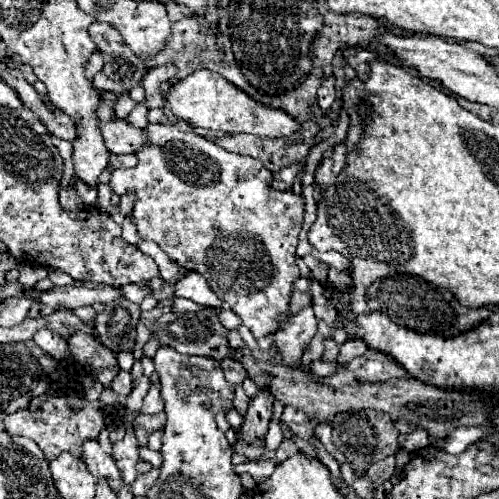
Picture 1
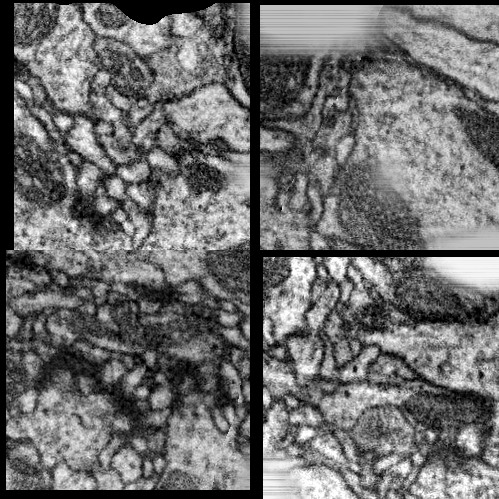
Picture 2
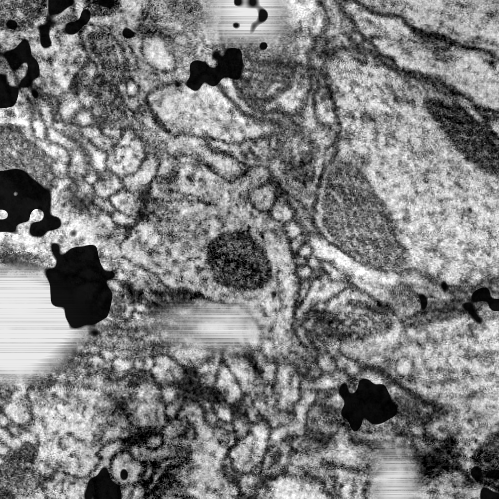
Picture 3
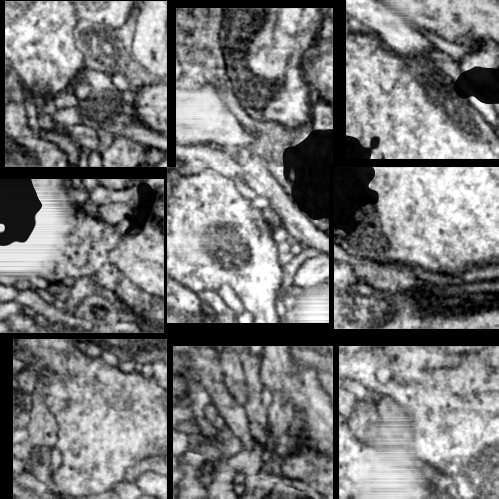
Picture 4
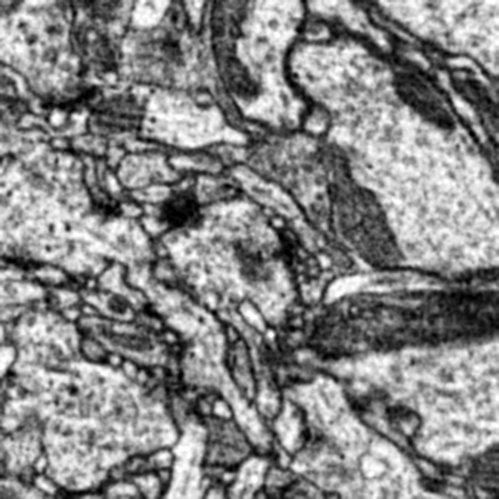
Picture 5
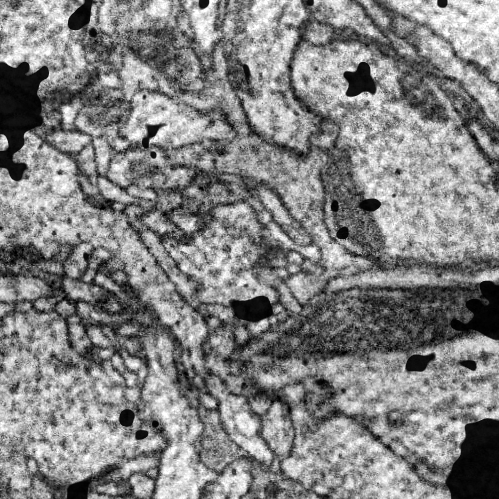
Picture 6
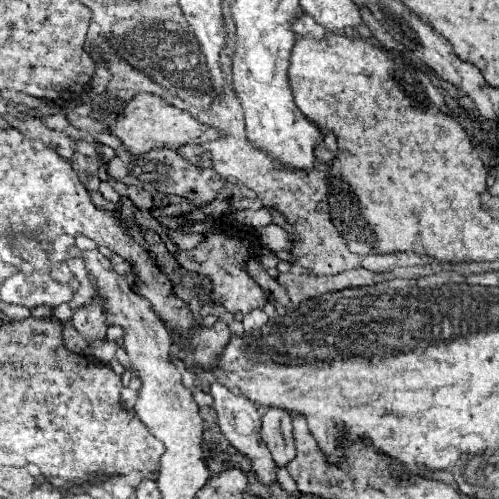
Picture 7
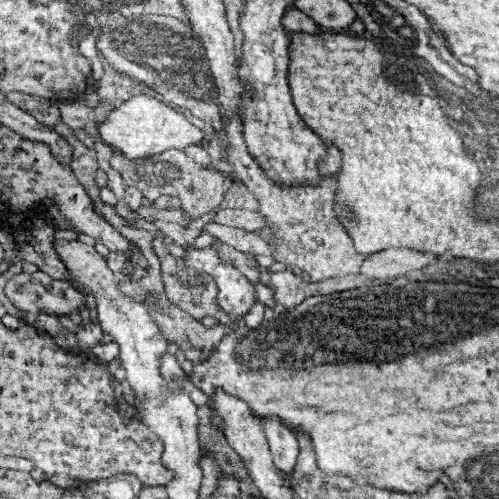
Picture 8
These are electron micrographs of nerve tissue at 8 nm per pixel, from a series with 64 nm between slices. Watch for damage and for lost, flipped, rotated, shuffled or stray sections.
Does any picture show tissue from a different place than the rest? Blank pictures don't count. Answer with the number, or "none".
none

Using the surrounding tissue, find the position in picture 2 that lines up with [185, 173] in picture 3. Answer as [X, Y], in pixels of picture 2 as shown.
[195, 185]

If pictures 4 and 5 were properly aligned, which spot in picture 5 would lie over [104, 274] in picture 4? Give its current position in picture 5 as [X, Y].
[125, 270]

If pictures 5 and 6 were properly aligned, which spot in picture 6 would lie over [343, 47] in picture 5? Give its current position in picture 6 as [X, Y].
[352, 51]

